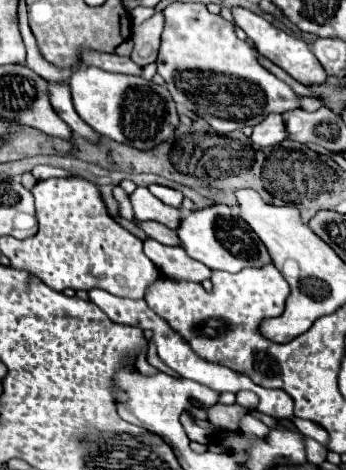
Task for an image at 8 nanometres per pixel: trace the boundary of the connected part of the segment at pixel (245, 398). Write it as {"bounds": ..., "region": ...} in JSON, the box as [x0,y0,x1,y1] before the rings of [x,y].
{"bounds":[237,391,259,409],"region":[[[239,391],[237,393],[237,403],[243,405],[245,409],[255,409],[259,405],[259,397],[251,391]]]}

